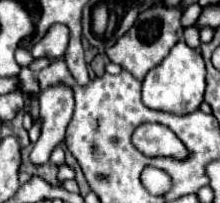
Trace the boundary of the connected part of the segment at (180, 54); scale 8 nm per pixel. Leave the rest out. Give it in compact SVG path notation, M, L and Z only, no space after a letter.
M178 41L172 51L164 57L160 65L148 71L148 75L142 81L142 101L150 109L162 109L170 113L190 113L196 111L198 105L204 99L204 59L198 49L188 47L184 41Z

